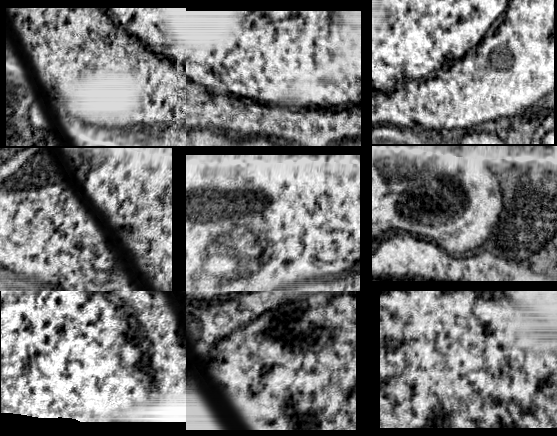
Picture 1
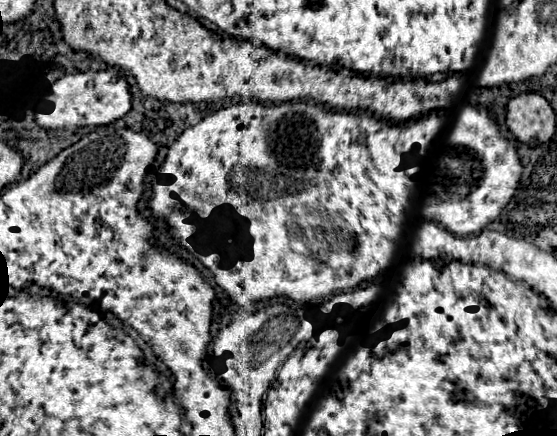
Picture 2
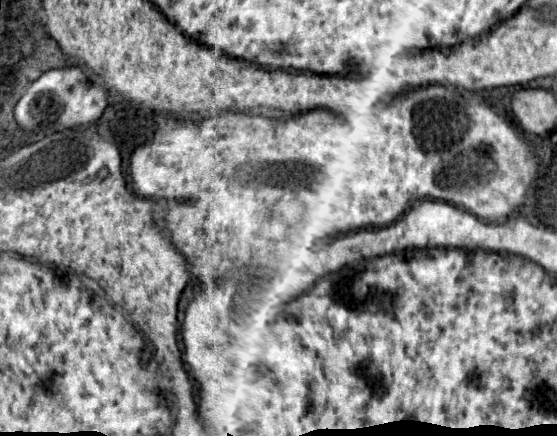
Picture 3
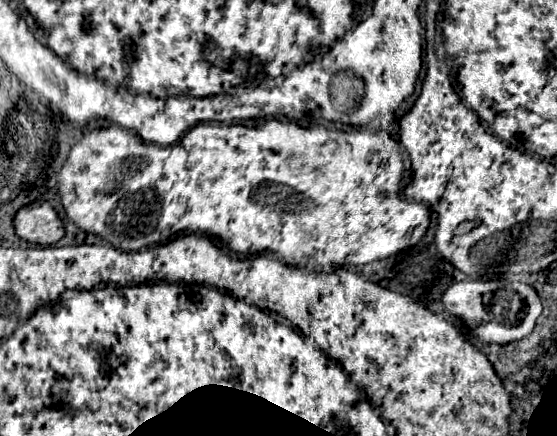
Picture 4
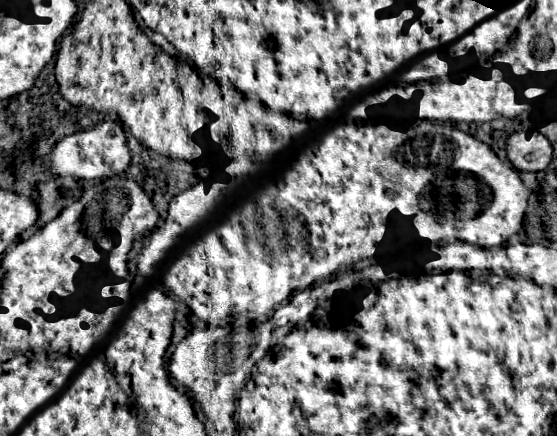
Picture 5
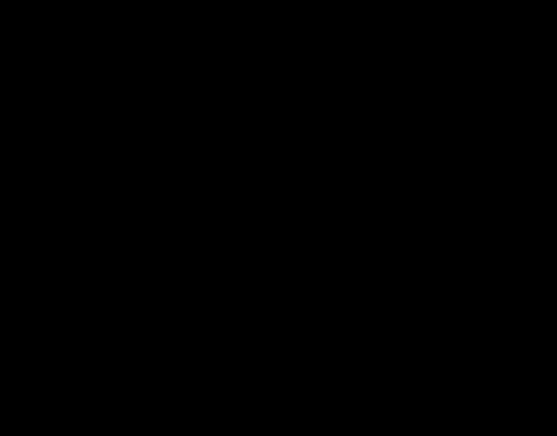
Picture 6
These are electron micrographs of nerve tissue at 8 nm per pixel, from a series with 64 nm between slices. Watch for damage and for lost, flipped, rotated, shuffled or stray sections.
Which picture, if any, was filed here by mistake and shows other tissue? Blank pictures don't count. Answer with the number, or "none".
none

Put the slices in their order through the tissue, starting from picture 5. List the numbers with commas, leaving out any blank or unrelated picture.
5, 2, 1, 3, 4

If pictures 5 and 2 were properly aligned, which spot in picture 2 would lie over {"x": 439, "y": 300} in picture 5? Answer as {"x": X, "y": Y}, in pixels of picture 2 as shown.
{"x": 413, "y": 286}

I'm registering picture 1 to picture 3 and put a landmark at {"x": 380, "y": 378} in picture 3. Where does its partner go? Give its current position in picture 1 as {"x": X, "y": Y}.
{"x": 308, "y": 414}

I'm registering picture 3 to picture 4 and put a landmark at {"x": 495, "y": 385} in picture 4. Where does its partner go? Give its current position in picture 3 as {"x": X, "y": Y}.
{"x": 54, "y": 30}

